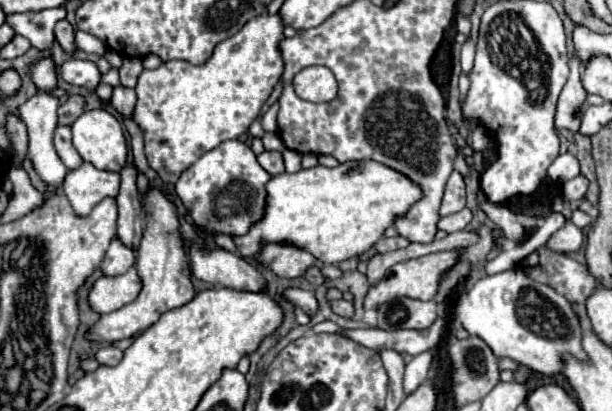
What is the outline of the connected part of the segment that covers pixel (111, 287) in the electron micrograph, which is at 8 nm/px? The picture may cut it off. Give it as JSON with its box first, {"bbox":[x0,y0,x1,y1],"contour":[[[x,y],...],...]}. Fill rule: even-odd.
{"bbox":[88,267,140,315],"contour":[[[130,267],[124,275],[116,277],[100,275],[88,291],[88,303],[92,311],[104,315],[132,303],[138,297],[138,291],[140,279],[136,275],[136,269]]]}

